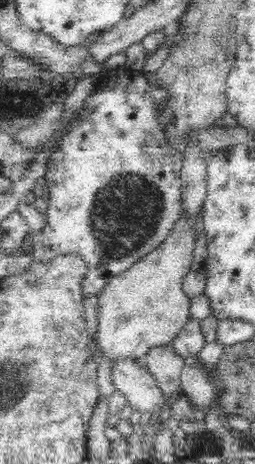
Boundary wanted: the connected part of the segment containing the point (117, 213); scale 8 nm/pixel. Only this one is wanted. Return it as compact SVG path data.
M127 66L103 72L94 92L83 104L94 105L94 112L63 138L60 151L50 157L43 180L49 193L46 225L30 238L31 260L43 265L61 255L81 254L90 270L81 283L83 299L99 297L112 277L161 245L183 211L183 151L172 145L165 128L157 120L156 102L162 94L159 85Z

